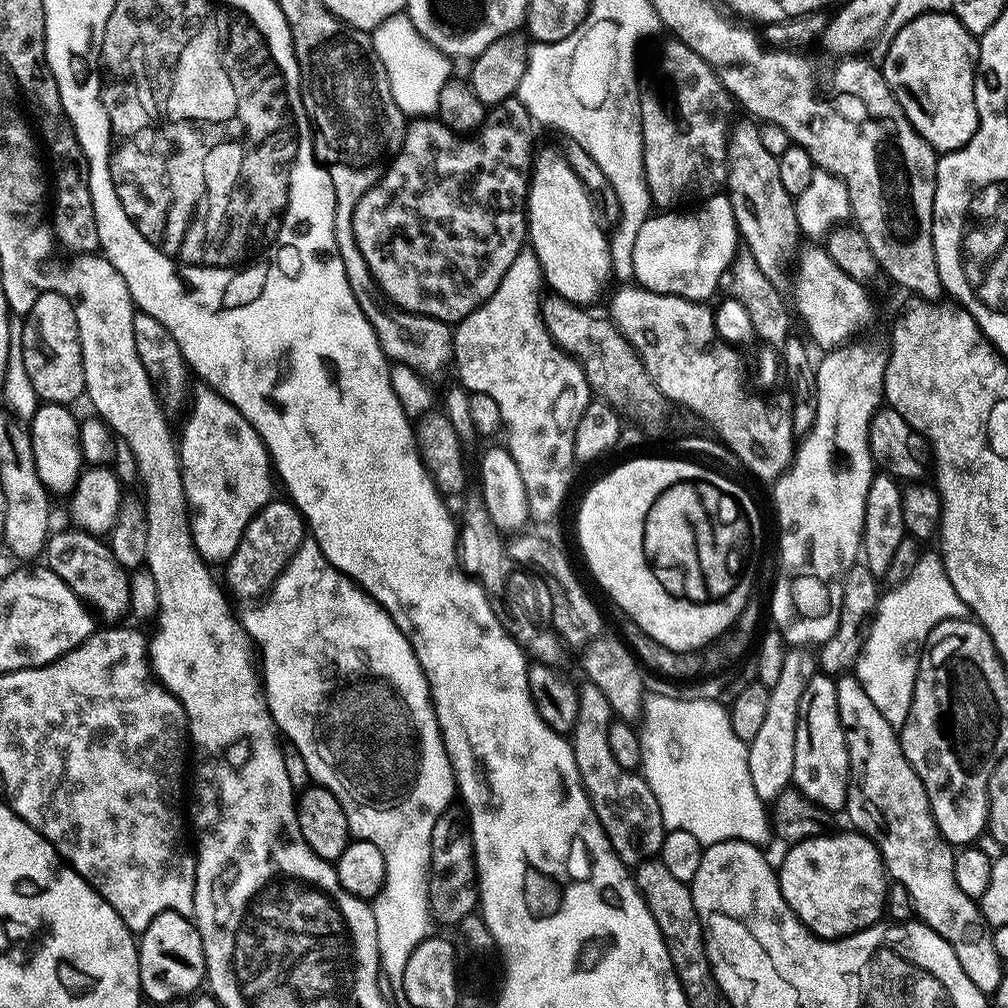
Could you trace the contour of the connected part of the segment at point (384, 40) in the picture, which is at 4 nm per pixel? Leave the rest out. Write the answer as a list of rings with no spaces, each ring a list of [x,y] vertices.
[[[406,14],[386,18],[370,33],[373,48],[378,58],[382,58],[382,66],[386,66],[386,74],[390,78],[390,94],[394,94],[394,102],[404,111],[408,118],[432,118],[440,111],[440,99],[444,87],[453,79],[453,61],[445,52],[435,48],[414,26],[414,22]]]

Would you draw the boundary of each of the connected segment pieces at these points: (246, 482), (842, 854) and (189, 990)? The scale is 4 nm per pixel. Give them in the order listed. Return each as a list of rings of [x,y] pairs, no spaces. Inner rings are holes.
[[[203,382],[197,385],[190,392],[184,429],[178,432],[180,473],[190,509],[194,546],[205,561],[226,562],[253,516],[273,499],[274,469],[254,426],[222,394]]]
[[[847,830],[837,836],[825,834],[806,838],[802,842],[791,845],[787,849],[784,861],[778,864],[780,889],[782,898],[794,910],[794,914],[804,923],[812,935],[822,940],[838,940],[855,932],[866,930],[872,924],[881,923],[885,915],[884,894],[890,883],[884,871],[884,862],[880,859],[880,851],[867,836],[858,831]]]
[[[173,911],[158,914],[150,922],[150,926],[146,926],[146,930],[139,933],[138,947],[140,949],[140,991],[147,999],[149,996],[154,1003],[168,1004],[171,1000],[180,999],[183,1001],[199,989],[196,988],[199,984],[205,983],[206,973],[204,971],[202,938],[198,934],[195,923],[189,917]]]

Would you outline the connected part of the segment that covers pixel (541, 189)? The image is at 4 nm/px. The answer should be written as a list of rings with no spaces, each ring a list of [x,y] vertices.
[[[544,148],[535,153],[526,215],[526,240],[540,263],[543,283],[572,304],[592,306],[612,276],[612,249],[605,229],[596,220],[591,196],[561,149]]]

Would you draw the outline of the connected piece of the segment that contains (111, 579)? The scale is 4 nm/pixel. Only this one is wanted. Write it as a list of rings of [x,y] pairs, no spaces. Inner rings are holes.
[[[76,526],[69,527],[65,532],[53,531],[49,535],[42,553],[43,559],[48,559],[45,560],[46,566],[58,574],[58,578],[62,578],[62,582],[66,582],[66,586],[70,586],[80,600],[95,609],[101,617],[104,615],[108,619],[105,621],[119,621],[116,619],[129,611],[131,602],[129,575],[114,558],[111,547],[99,535],[92,535]]]

